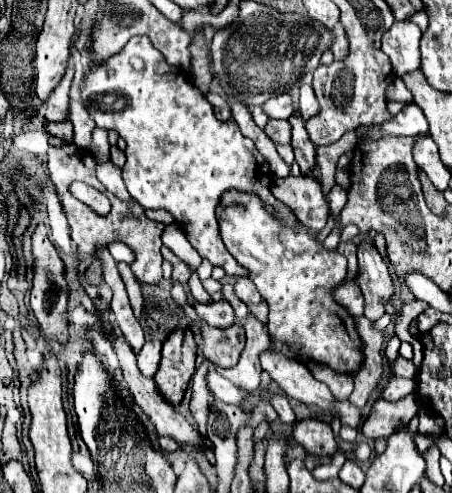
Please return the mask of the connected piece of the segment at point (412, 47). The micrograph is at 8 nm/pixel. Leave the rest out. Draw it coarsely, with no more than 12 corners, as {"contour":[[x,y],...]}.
{"contour":[[395,21],[383,33],[397,77],[421,65],[421,29]]}

